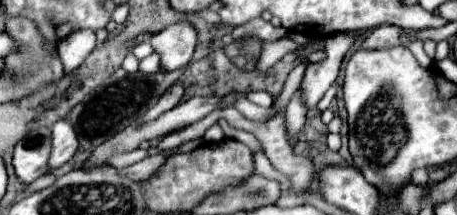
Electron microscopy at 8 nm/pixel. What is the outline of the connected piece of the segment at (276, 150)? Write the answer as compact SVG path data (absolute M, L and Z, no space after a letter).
M228 107L228 109L223 110L217 109L212 111L210 115L206 115L204 119L200 119L200 121L196 121L196 123L184 127L184 129L180 129L180 131L174 131L174 133L166 135L166 137L158 143L158 147L160 147L160 149L172 149L172 147L184 143L184 139L190 141L190 139L202 137L205 131L210 126L217 123L220 118L228 121L228 125L234 127L234 129L244 129L244 131L250 131L250 133L256 135L256 139L258 139L258 141L262 143L262 147L264 147L266 157L268 157L270 163L274 165L274 169L278 169L280 173L284 173L284 175L290 179L290 193L310 193L310 185L312 185L312 181L316 179L314 161L312 161L310 157L306 157L306 155L298 155L298 153L294 151L294 147L288 145L286 135L284 135L284 117L282 117L282 115L276 115L274 119L270 119L270 121L266 121L266 123L252 123L252 121L248 121L246 117L242 117L240 112L233 107Z

